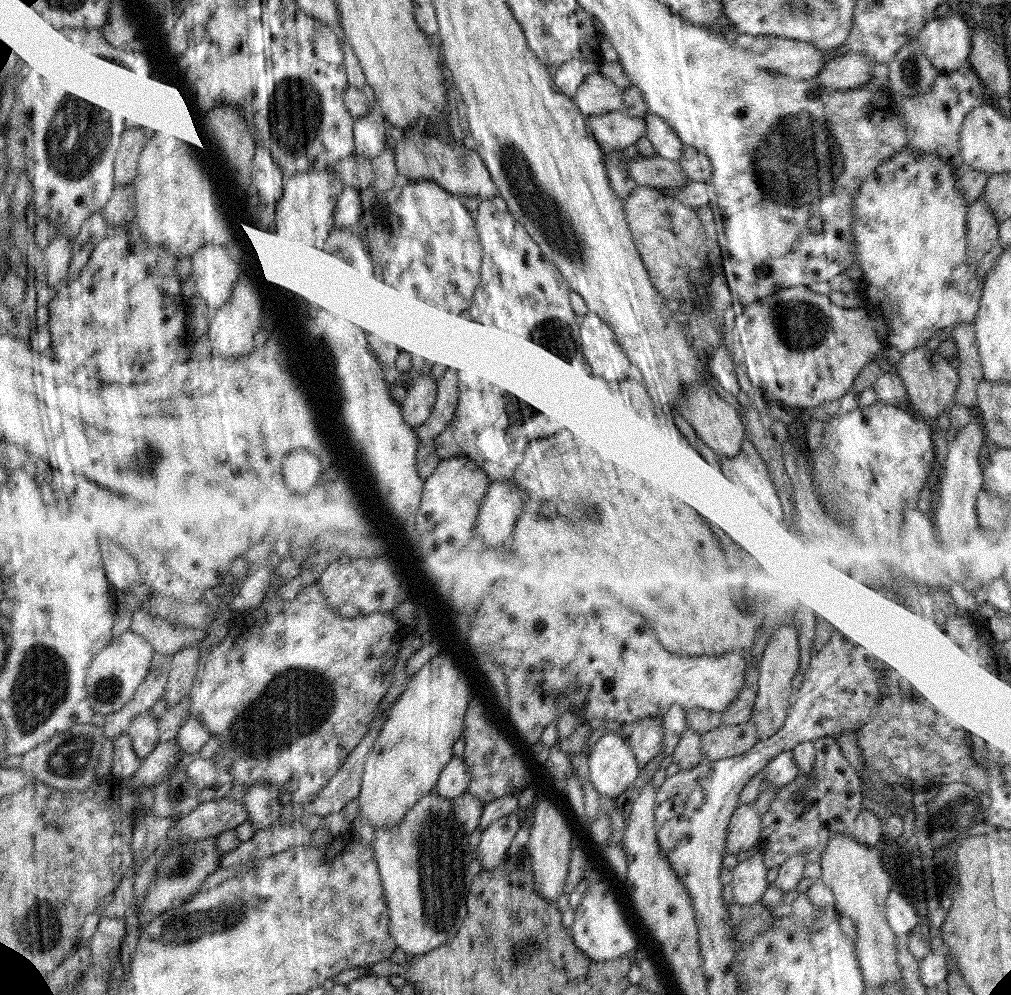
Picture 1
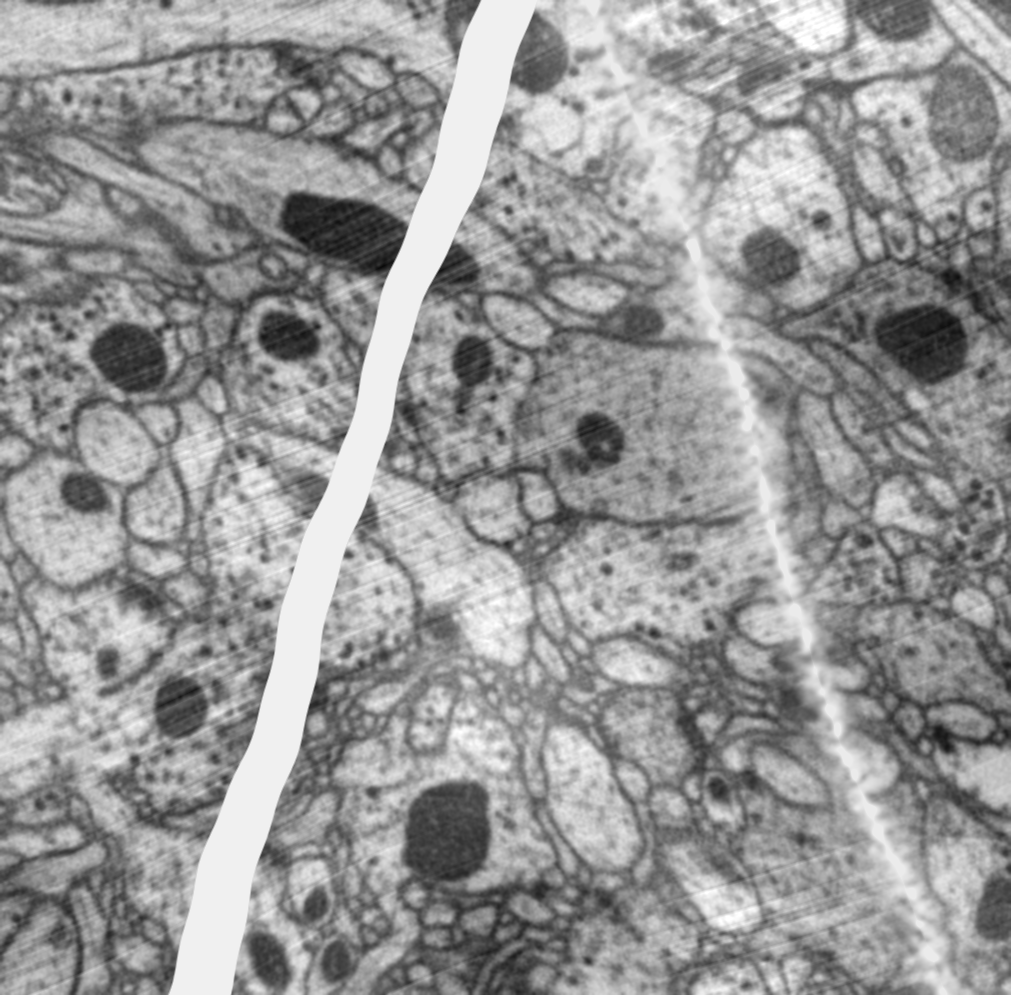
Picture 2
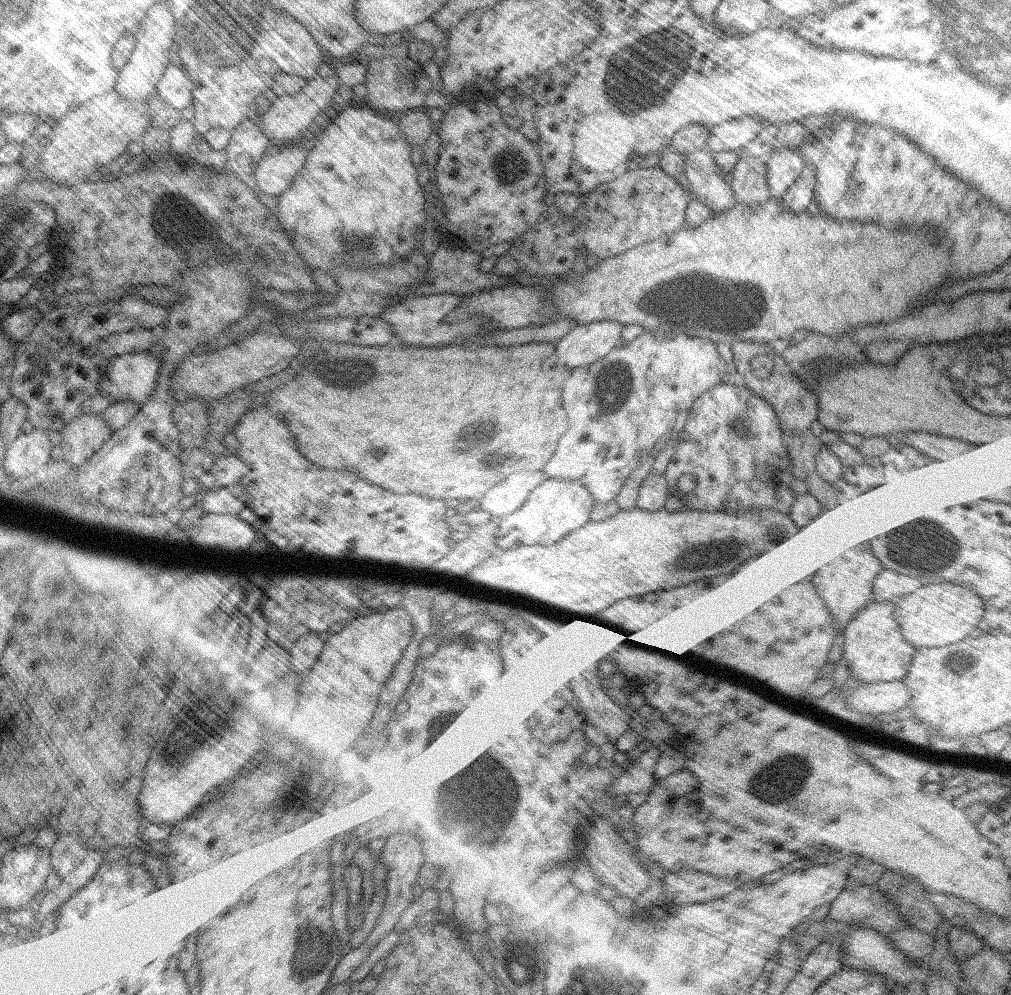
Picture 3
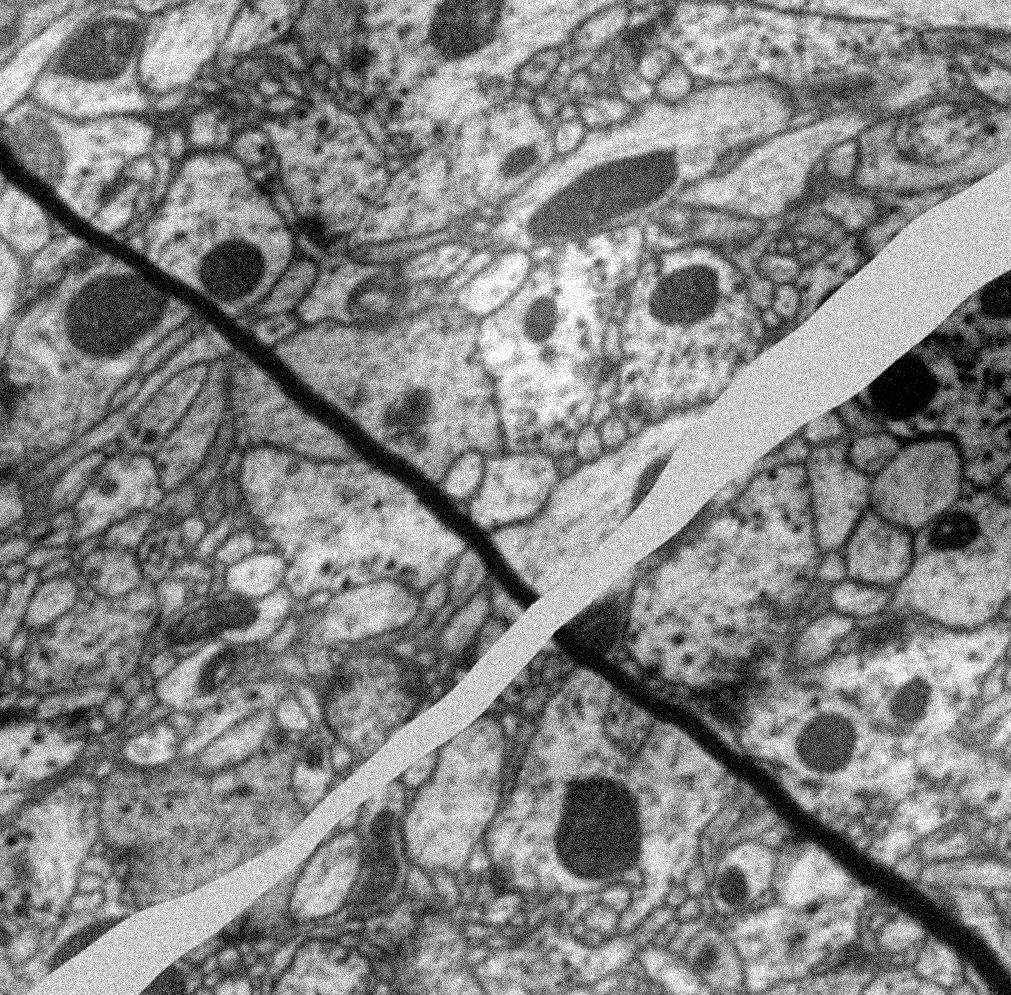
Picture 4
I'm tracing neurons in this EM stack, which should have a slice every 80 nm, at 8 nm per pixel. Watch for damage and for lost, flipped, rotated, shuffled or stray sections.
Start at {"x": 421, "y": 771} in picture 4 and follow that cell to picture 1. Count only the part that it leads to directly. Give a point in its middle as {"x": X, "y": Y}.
{"x": 452, "y": 781}

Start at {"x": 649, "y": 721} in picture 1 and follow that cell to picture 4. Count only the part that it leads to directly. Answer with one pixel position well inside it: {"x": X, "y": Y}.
{"x": 239, "y": 545}

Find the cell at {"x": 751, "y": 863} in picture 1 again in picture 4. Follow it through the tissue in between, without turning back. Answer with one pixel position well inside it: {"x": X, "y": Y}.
{"x": 52, "y": 599}

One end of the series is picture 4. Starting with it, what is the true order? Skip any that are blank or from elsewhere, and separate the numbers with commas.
4, 2, 3, 1

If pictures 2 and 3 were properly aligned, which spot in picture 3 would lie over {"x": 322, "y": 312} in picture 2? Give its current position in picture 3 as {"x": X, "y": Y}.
{"x": 717, "y": 388}

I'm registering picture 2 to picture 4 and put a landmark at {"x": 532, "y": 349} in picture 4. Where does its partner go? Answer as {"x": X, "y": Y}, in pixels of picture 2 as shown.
{"x": 477, "y": 387}

